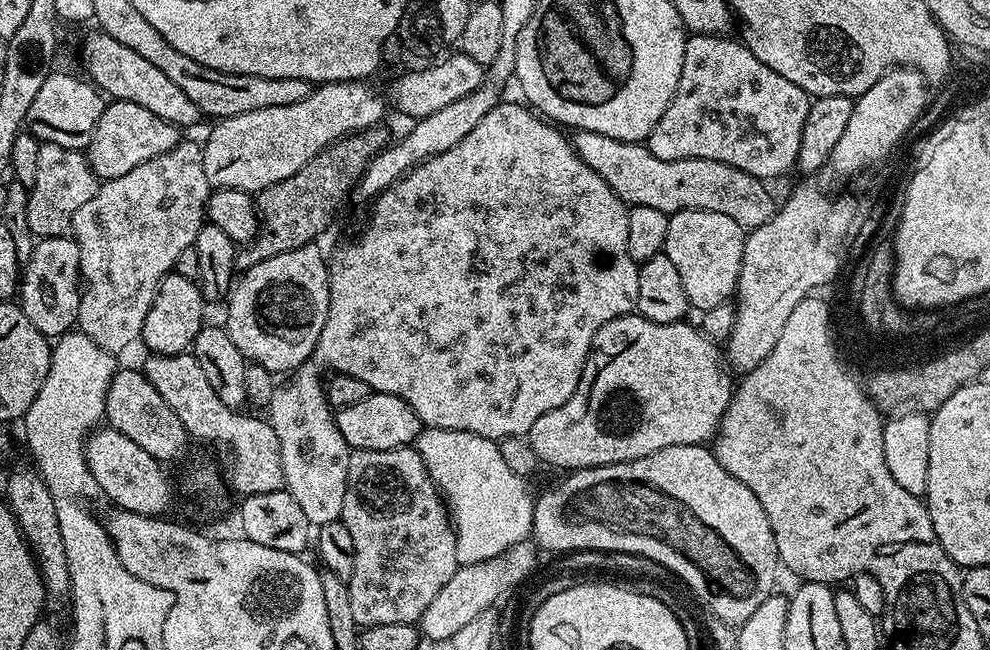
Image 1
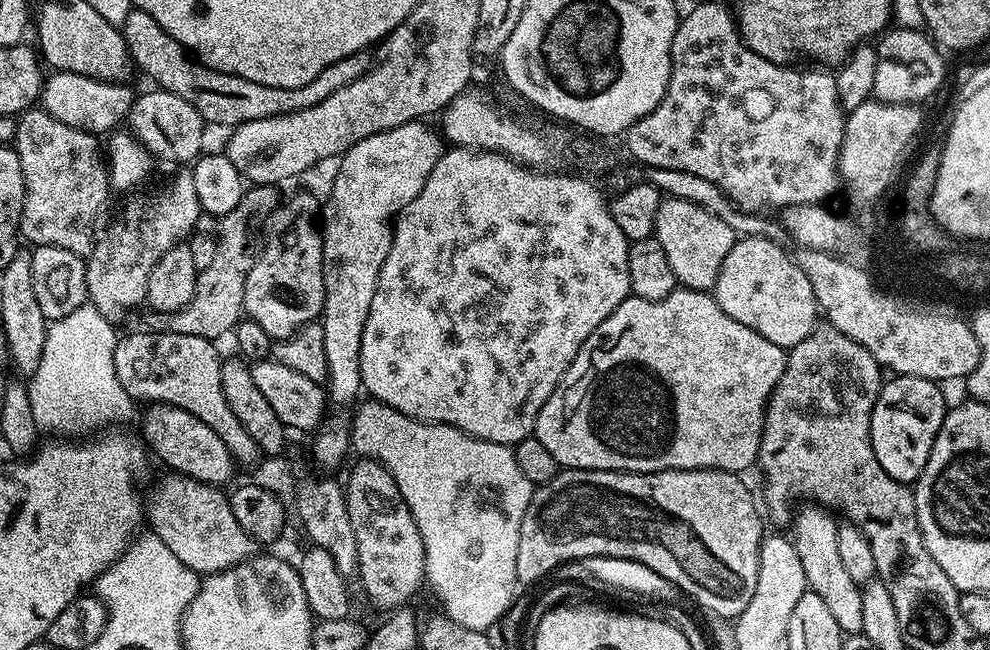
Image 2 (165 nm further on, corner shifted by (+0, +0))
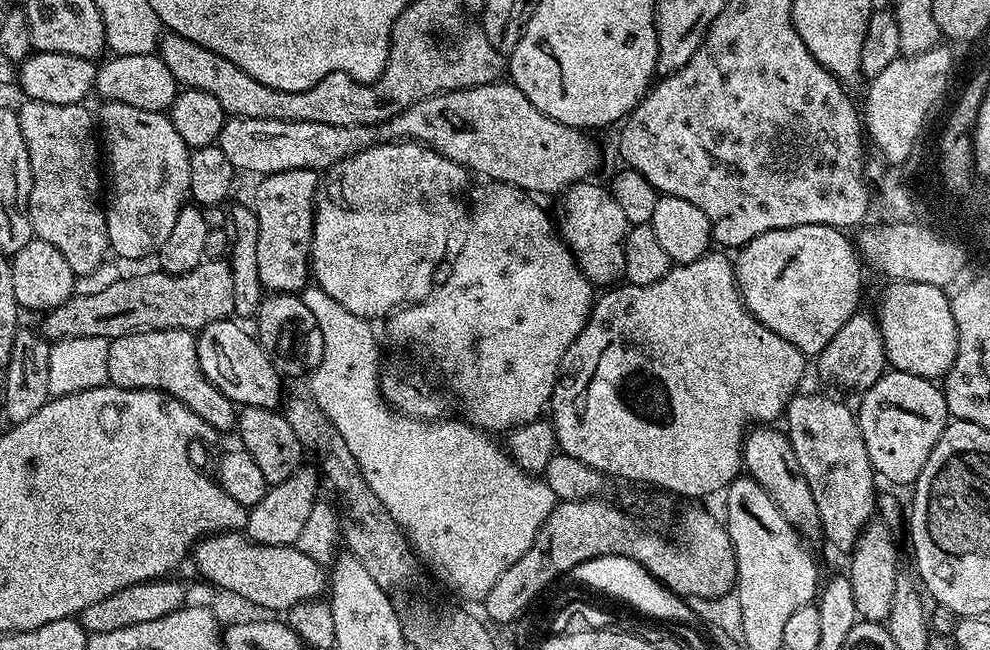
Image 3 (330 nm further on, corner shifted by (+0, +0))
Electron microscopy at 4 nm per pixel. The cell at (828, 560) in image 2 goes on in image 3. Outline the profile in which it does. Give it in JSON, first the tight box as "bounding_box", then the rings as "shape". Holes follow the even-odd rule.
{"bounding_box":[744,426,820,538],"shape":[[[756,426],[744,438],[744,463],[747,475],[758,481],[762,490],[766,490],[788,522],[796,527],[797,532],[805,538],[811,538],[820,532],[818,506],[814,506],[814,494],[810,494],[810,482],[798,466],[794,455],[794,446],[790,446],[787,435],[776,426]]]}

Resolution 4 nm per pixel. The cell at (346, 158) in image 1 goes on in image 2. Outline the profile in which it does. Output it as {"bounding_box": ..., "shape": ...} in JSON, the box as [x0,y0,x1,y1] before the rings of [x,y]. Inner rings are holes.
{"bounding_box":[143,184,282,341],"shape":[[[257,184],[245,191],[244,197],[230,210],[230,214],[219,217],[219,231],[216,236],[218,250],[214,253],[212,265],[207,270],[202,270],[196,277],[196,289],[194,298],[180,312],[154,312],[145,311],[143,327],[150,332],[177,332],[178,334],[194,334],[198,338],[219,341],[219,336],[224,336],[233,331],[244,316],[244,283],[250,274],[250,270],[256,265],[258,255],[258,236],[256,231],[267,225],[272,212],[282,203],[282,196],[279,196],[277,189],[270,184]]]}

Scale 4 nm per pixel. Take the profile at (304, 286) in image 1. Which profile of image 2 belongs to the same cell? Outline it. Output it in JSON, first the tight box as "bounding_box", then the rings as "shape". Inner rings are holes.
{"bounding_box":[244,192,324,342],"shape":[[[308,192],[285,199],[271,214],[266,225],[268,237],[263,237],[256,265],[244,283],[244,316],[253,320],[273,342],[290,338],[302,326],[313,323],[324,310],[324,275],[322,274],[322,242],[324,237],[318,227],[318,200]]]}

